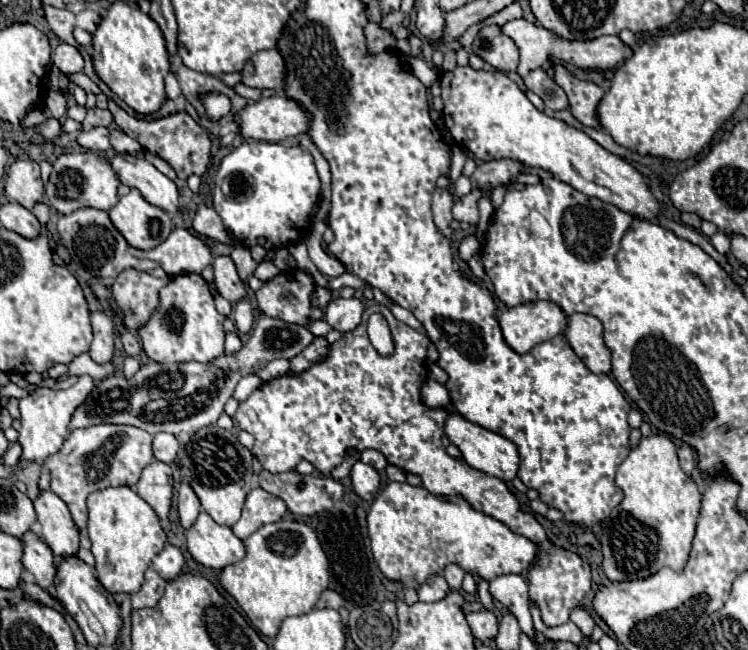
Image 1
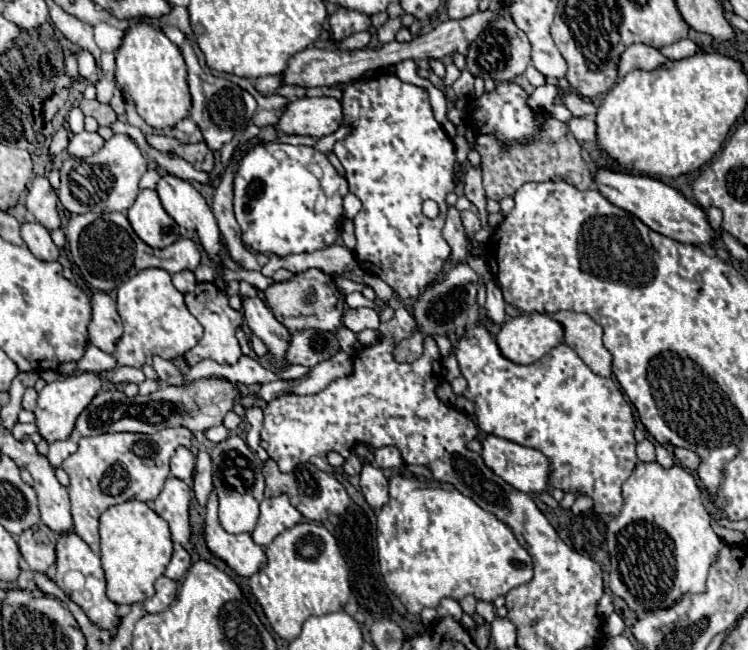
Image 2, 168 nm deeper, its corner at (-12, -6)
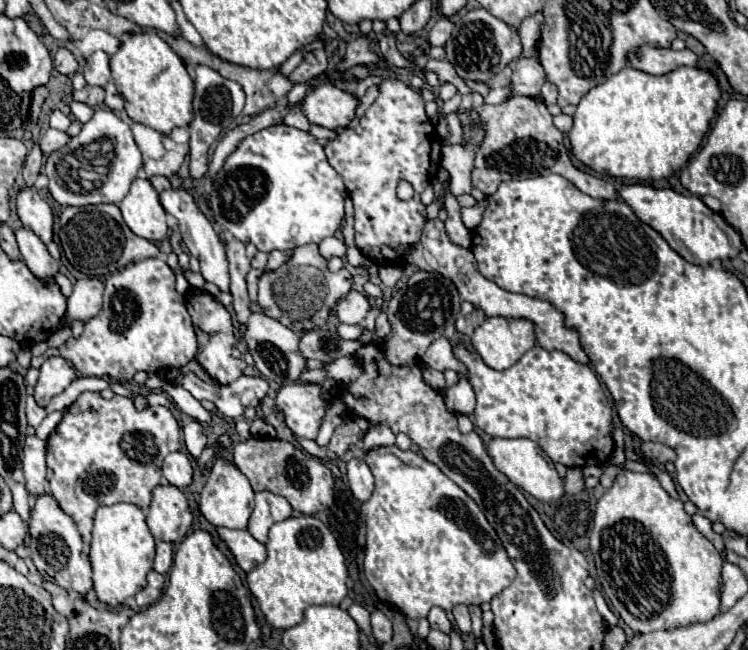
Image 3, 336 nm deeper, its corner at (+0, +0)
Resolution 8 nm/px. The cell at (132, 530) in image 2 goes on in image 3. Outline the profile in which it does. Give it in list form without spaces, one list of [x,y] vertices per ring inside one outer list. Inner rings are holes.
[[[112,504],[96,510],[92,530],[92,580],[98,600],[110,608],[118,608],[126,598],[134,596],[146,584],[146,574],[154,564],[154,538],[146,526],[146,516],[134,504]]]

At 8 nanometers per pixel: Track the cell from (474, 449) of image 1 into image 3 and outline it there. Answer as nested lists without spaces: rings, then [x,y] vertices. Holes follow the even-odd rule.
[[[494,438],[488,444],[488,452],[490,452],[496,468],[502,474],[506,474],[512,484],[516,484],[518,488],[526,490],[534,498],[550,502],[550,500],[558,500],[558,498],[564,496],[564,478],[558,476],[554,464],[548,460],[544,450],[536,442],[532,442],[528,438],[516,438],[516,440]]]

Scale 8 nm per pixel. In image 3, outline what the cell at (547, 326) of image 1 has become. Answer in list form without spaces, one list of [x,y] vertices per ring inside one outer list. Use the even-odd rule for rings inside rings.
[[[486,318],[470,338],[484,364],[494,370],[506,370],[536,344],[534,324],[528,320]]]

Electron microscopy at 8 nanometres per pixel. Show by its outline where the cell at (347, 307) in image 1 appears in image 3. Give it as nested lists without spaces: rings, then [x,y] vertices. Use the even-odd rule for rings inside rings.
[[[350,290],[336,306],[336,316],[340,318],[340,322],[346,324],[360,324],[366,314],[370,310],[370,302],[366,298],[366,294],[358,292],[358,290]]]

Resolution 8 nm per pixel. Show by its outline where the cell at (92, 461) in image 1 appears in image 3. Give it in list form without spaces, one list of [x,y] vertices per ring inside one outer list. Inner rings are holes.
[[[82,392],[74,400],[48,438],[46,464],[54,472],[50,492],[72,516],[86,548],[98,506],[130,502],[148,510],[152,488],[162,482],[162,462],[176,450],[182,450],[180,426],[166,406],[136,410],[130,398],[104,400],[98,392]]]

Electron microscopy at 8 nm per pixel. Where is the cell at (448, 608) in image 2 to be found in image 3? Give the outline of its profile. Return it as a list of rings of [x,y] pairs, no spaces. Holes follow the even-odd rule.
[[[432,608],[430,614],[428,614],[428,622],[430,622],[432,630],[442,630],[442,632],[450,632],[452,630],[452,624],[446,618],[446,612],[442,608]]]

